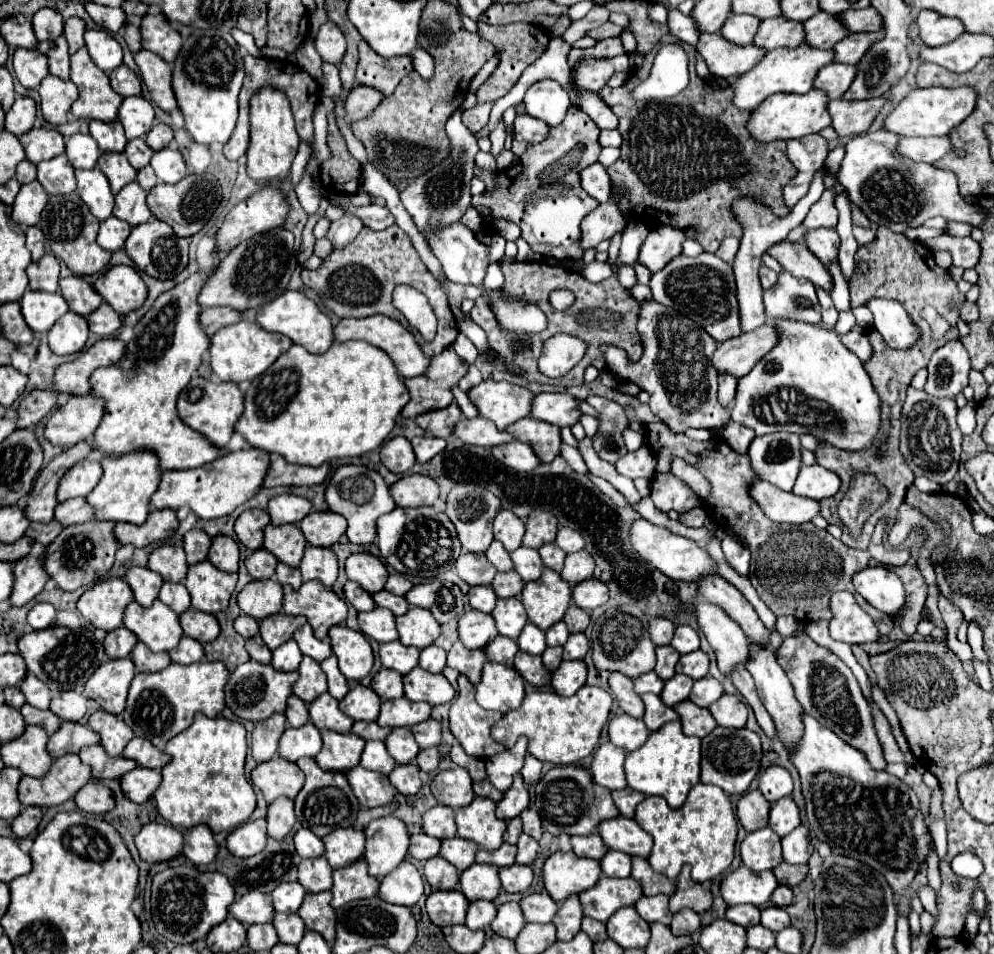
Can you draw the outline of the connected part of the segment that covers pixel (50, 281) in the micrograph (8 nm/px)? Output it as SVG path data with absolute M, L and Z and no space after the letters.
M47 253L41 257L41 261L31 263L27 267L29 277L29 289L39 291L59 291L59 261L55 255Z

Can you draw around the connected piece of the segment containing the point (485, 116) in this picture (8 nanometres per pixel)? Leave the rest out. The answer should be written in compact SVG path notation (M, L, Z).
M485 103L485 105L477 105L469 111L463 113L463 123L471 129L471 131L481 131L487 123L489 123L489 113L491 113L493 103Z

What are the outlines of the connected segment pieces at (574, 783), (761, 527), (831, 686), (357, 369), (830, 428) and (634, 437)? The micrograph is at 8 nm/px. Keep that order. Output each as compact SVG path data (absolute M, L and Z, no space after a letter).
M563 765L547 771L535 787L535 807L543 821L543 829L551 835L591 835L601 821L619 815L617 807L611 801L611 791L599 785L595 791L589 769L579 765Z
M653 421L645 427L645 443L657 457L657 473L669 473L675 457L693 465L711 485L705 499L705 509L719 525L733 529L733 533L751 551L751 575L749 581L757 589L759 597L775 615L793 615L799 621L831 619L829 597L835 591L855 593L851 577L867 567L869 553L849 549L839 539L831 537L825 529L817 529L813 523L801 525L777 525L765 519L765 513L749 499L749 483L755 479L749 467L747 455L733 451L721 437L707 441L693 441L685 435L675 435L663 421Z
M807 635L785 637L783 645L777 651L777 659L779 665L785 669L803 711L809 711L809 715L813 715L821 725L829 727L845 743L861 751L875 771L883 771L887 763L873 729L873 717L851 669L837 655L825 651Z
M365 341L333 343L327 353L313 355L301 345L293 345L283 353L265 375L251 381L245 391L245 411L235 423L235 431L245 437L251 447L281 455L287 463L319 467L333 459L361 457L381 447L395 427L395 419L409 401L409 391L397 375L393 361Z
M775 319L775 327L779 331L777 345L765 355L765 359L759 359L759 363L751 369L749 375L745 375L745 379L739 379L737 383L737 397L731 409L731 419L755 429L757 435L775 431L789 431L797 435L809 433L839 449L859 451L863 447L871 447L881 425L881 411L875 387L857 355L853 355L841 343L833 329L825 329L823 325Z
M633 429L625 431L625 445L627 445L629 451L637 451L643 445L643 435L637 433L637 431L633 431Z

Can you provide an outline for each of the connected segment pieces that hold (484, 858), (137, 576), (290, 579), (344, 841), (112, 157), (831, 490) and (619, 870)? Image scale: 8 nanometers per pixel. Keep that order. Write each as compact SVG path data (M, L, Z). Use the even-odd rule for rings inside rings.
M503 843L497 851L485 851L479 849L477 851L477 863L491 863L497 867L509 867L515 863L515 855L517 855L517 847Z
M129 567L125 573L125 581L133 589L135 601L141 607L149 607L157 599L159 589L163 585L161 575L149 571L147 567Z
M283 563L277 565L277 581L279 581L281 585L291 585L293 589L299 589L299 587L303 585L303 581L301 581L301 571L299 571L299 569L293 569L293 567L289 567L289 565L283 565Z
M353 827L337 829L325 835L325 859L333 869L347 867L349 863L355 863L363 857L365 851L365 835L363 831L357 831Z
M103 153L97 161L97 169L107 175L113 195L117 195L127 183L137 179L137 171L129 165L123 153Z
M819 463L809 465L809 467L803 465L795 481L793 493L819 501L825 497L833 497L839 491L839 485L841 485L839 477L833 471L821 467Z
M609 851L601 859L601 869L607 877L629 877L631 875L631 855Z

